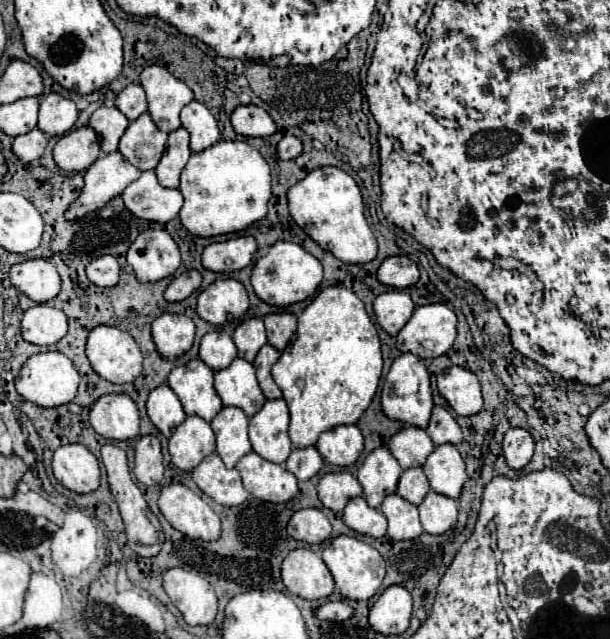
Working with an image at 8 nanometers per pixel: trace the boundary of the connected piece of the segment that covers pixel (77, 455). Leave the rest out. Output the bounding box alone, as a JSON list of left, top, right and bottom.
[54,444,100,494]

